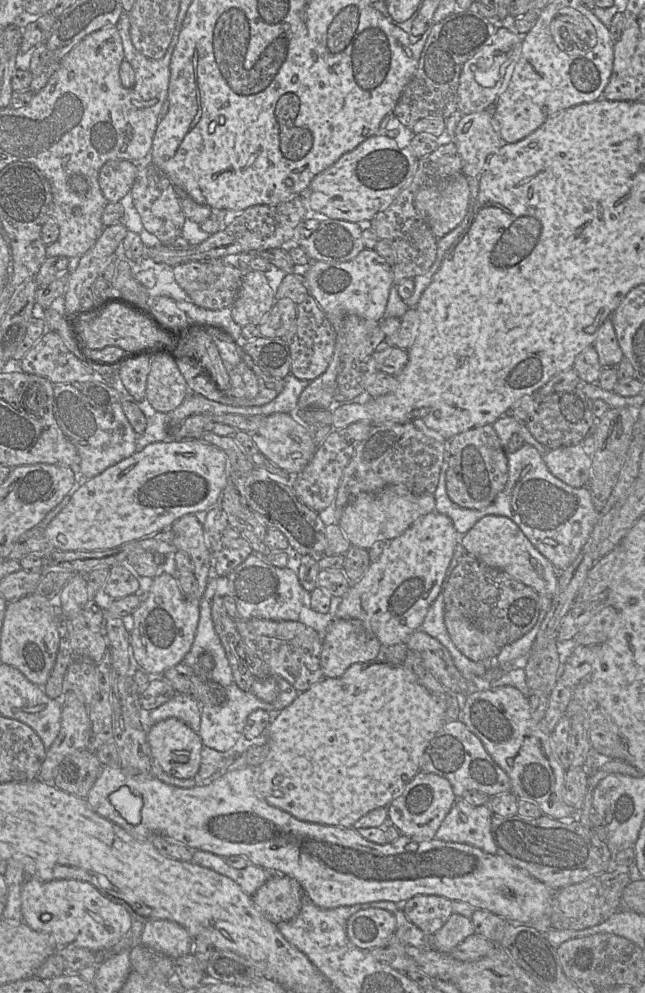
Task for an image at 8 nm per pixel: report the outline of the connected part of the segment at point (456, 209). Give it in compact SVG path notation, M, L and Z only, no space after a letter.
M463 174L448 178L440 186L420 189L414 207L439 239L460 225L472 206L470 179Z

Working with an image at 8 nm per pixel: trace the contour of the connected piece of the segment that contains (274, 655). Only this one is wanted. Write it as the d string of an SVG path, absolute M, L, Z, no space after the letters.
M231 596L223 597L223 603L227 614L235 620L245 643L248 666L255 678L282 677L299 692L304 692L324 677L320 667L322 638L314 629L307 626L303 632L291 639L260 635L248 628L246 620L240 617L235 600Z

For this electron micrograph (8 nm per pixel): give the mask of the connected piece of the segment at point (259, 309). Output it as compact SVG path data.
M246 272L231 306L232 317L241 326L258 326L275 302L275 291L268 284L264 272Z

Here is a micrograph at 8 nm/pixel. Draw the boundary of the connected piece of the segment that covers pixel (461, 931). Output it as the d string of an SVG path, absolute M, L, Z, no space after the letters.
M453 913L443 927L431 936L431 943L439 952L450 953L464 939L474 933L475 929L470 918Z

